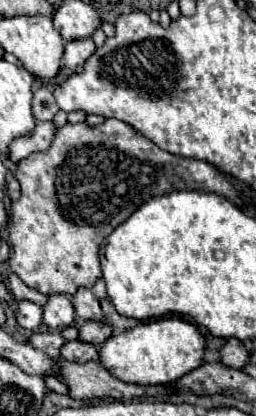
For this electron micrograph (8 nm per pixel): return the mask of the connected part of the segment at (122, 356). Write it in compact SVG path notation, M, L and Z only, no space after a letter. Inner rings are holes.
M179 316L141 322L135 328L111 336L101 348L101 364L119 380L139 386L165 386L203 364L205 336L201 330Z

